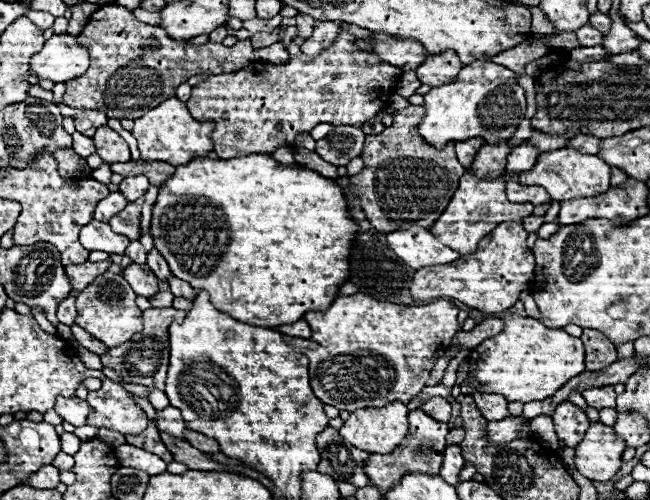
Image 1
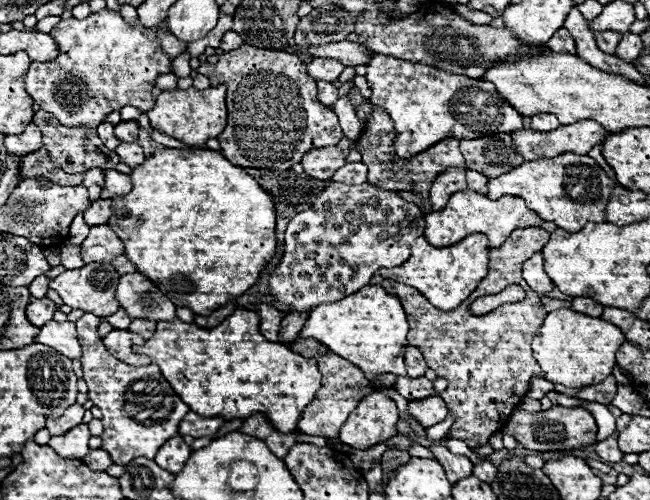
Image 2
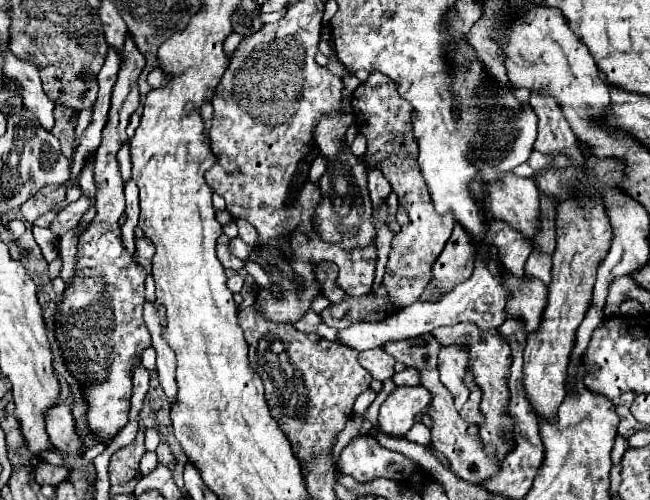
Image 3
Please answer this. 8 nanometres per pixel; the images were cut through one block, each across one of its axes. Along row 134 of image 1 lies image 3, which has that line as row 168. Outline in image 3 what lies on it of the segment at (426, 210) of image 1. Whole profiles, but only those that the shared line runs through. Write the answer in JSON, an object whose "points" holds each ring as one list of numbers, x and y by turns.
{"points":[[380,72,370,74,352,94,352,112,358,132,364,134,368,140,364,162,378,168,386,176,392,192,398,194,400,206,408,212,408,224,404,224,400,232,396,232,392,238,392,250,388,254,384,274,384,286,388,290,388,296,396,306,406,308,416,302,428,286,432,278,432,266,452,234,454,218,452,214,436,214,432,206,428,186,416,162,418,142,412,134,412,106,406,106,406,100,400,98,394,82]]}

